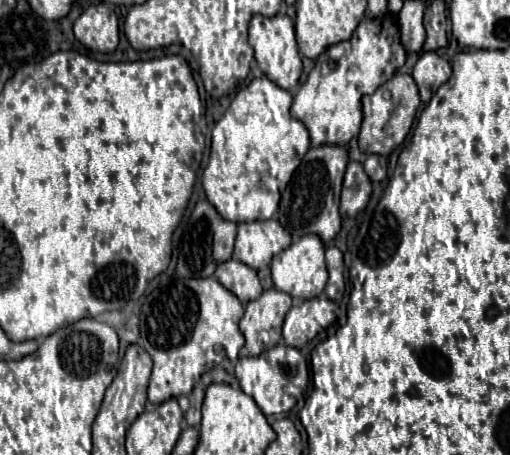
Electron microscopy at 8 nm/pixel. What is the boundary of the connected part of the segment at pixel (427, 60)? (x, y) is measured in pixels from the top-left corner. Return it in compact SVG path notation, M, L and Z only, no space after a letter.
M422 52L422 56L418 58L418 62L414 66L414 72L412 72L412 78L420 90L420 100L426 104L430 100L430 96L450 76L452 76L452 68L450 68L448 60L444 60L436 52Z

